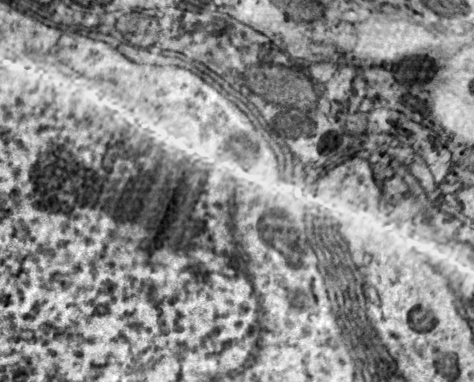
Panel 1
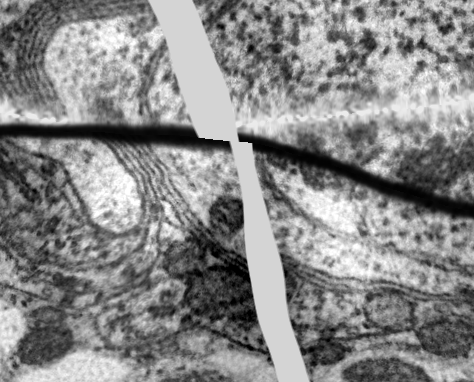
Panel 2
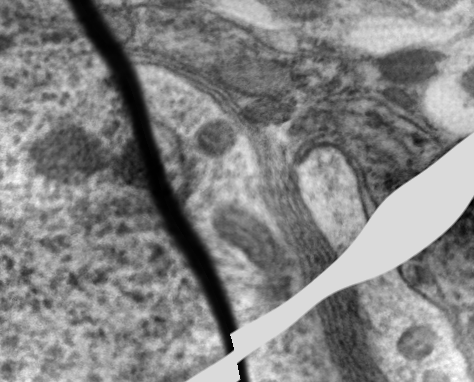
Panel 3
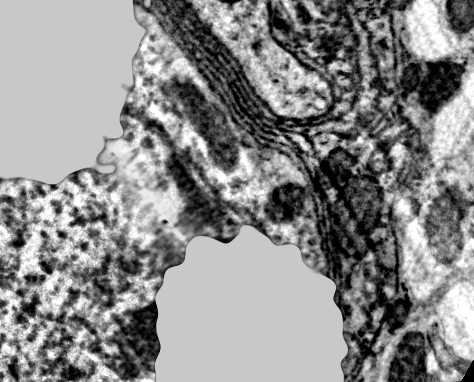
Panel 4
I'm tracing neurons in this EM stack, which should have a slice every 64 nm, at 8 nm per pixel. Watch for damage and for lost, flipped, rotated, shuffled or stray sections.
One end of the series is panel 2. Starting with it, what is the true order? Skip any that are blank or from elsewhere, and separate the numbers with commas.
2, 4, 3, 1

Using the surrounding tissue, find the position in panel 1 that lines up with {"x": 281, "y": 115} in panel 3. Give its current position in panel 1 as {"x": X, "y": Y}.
{"x": 309, "y": 129}

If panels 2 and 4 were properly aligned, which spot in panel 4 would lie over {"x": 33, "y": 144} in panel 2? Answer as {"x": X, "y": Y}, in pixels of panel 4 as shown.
{"x": 263, "y": 2}

